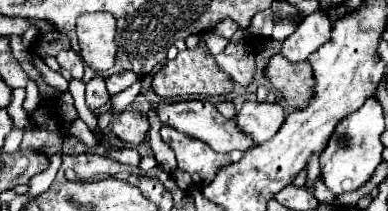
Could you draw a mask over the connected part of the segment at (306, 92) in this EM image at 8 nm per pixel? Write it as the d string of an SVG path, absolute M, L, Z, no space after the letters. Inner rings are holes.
M274 55L268 63L266 77L276 91L280 91L282 99L294 107L302 109L310 101L314 93L314 71L308 61L290 63L282 55Z

